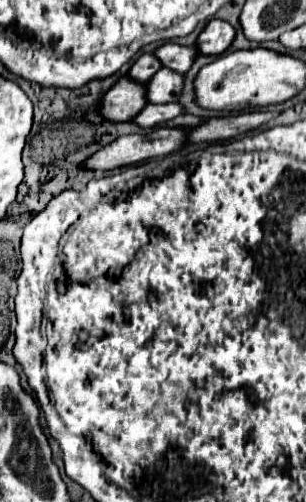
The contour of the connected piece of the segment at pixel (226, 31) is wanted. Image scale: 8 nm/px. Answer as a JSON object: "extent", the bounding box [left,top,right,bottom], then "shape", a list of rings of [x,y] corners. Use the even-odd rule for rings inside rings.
{"extent":[196,19,236,55],"shape":[[[212,19],[206,23],[204,31],[198,35],[196,47],[198,47],[200,55],[222,55],[230,47],[234,33],[236,31],[230,23]]]}

